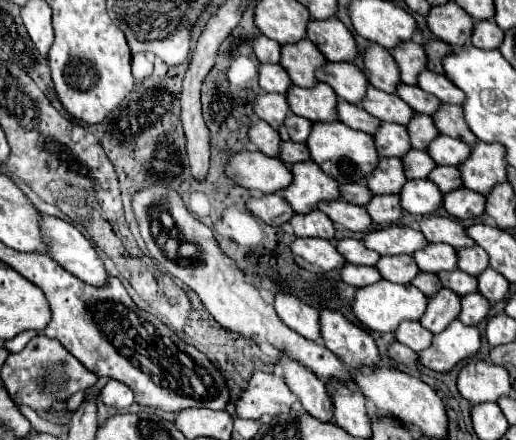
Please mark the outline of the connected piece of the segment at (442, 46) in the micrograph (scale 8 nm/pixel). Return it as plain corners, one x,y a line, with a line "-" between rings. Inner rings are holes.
433,39
425,45
425,51
427,51
427,67
435,73
441,73
443,71
443,65
441,65
441,59
445,55
449,55
453,49
449,47
449,43
445,41
439,41
439,39

